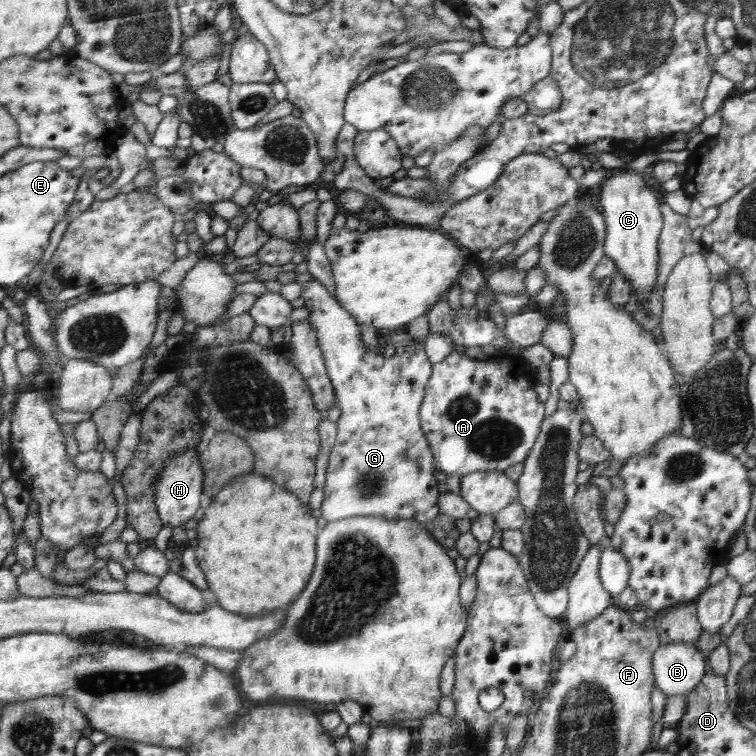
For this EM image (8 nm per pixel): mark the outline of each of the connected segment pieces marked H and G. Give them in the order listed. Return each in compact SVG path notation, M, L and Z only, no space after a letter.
M194 447L183 450L178 456L172 457L162 470L158 482L156 482L156 505L159 517L164 524L174 528L190 520L198 508L200 508L200 496L203 496L203 472L202 463L199 461L199 452Z
M312 279L303 286L303 292L300 298L304 298L304 307L309 310L309 316L306 320L311 323L311 326L315 328L319 338L319 348L323 352L323 358L326 360L327 373L331 379L332 386L335 389L336 404L340 406L342 415L337 422L337 435L335 438L334 446L332 447L329 463L325 478L325 485L323 486L323 501L322 506L319 508L322 512L322 516L328 520L328 522L334 522L334 520L342 520L350 517L364 517L364 516L381 516L382 518L408 518L416 519L421 524L425 524L428 521L434 520L439 516L439 498L438 498L438 482L434 482L434 466L432 466L432 454L430 454L430 448L428 448L428 439L424 438L424 432L420 430L420 404L422 404L423 396L425 393L426 383L431 375L432 362L428 360L426 352L424 352L424 346L422 343L416 343L414 346L406 348L402 354L396 354L392 358L384 358L382 355L377 355L375 352L369 354L365 343L361 340L359 324L352 318L343 307L340 306L338 300L332 296L331 292L328 292L328 288L324 287L324 284L320 283L318 279Z

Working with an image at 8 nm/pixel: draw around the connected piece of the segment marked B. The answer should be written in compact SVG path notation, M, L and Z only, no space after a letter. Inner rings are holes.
M666 643L654 654L656 688L666 696L688 694L702 680L706 658L693 643Z

